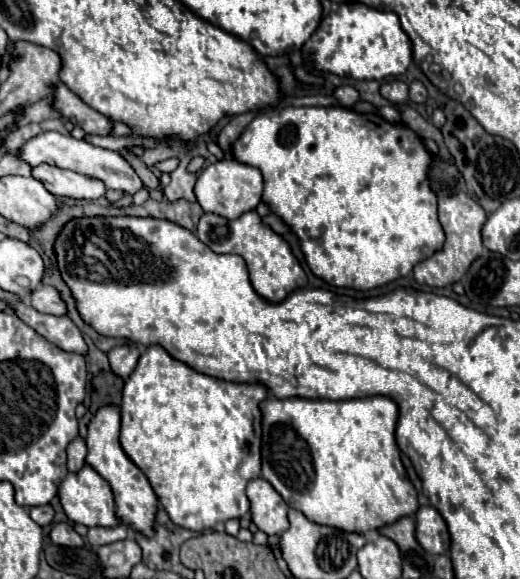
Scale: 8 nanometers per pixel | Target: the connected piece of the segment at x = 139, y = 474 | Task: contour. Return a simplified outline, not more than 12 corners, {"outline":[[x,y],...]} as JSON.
{"outline":[[120,410],[88,424],[90,464],[112,488],[116,516],[154,536],[158,498],[120,446]]}

